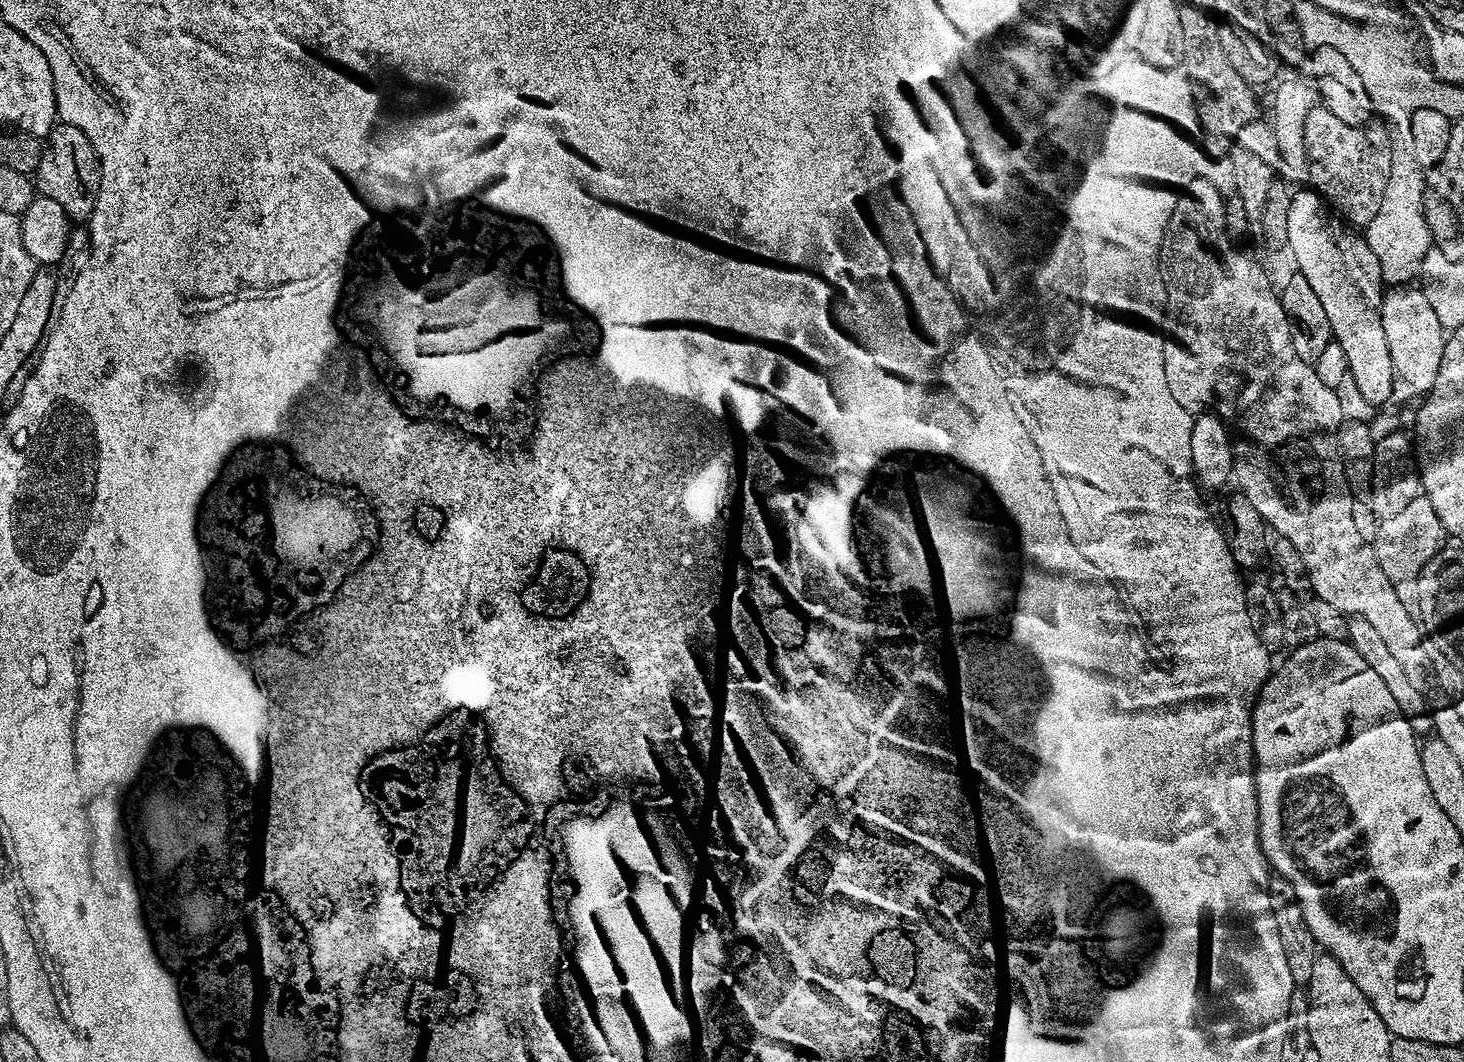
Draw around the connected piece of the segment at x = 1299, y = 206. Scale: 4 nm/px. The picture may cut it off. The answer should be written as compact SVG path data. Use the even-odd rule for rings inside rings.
M1304 186L1292 192L1290 214L1286 217L1287 251L1292 252L1295 271L1310 282L1326 318L1330 322L1333 341L1345 352L1347 374L1354 380L1359 394L1373 406L1387 405L1392 396L1394 375L1380 321L1380 304L1386 283L1378 258L1365 237L1355 236L1329 209L1319 193Z

